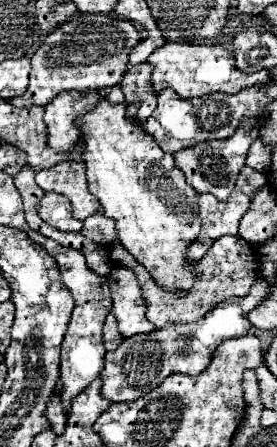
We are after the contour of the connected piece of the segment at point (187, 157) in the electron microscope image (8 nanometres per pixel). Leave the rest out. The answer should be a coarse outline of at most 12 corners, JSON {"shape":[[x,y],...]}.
{"shape":[[256,117],[226,141],[174,153],[198,193],[226,201],[258,139]]}

